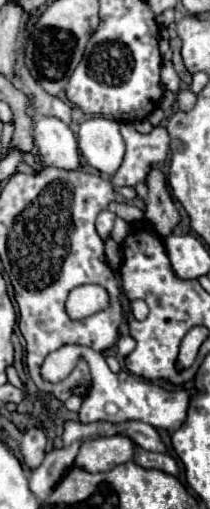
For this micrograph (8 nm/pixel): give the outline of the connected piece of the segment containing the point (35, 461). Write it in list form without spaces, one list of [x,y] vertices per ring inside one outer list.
[[[31,428],[25,432],[25,436],[21,438],[21,454],[23,454],[23,462],[29,470],[35,470],[41,466],[43,458],[45,458],[45,450],[47,450],[47,438],[45,432],[41,428]]]

